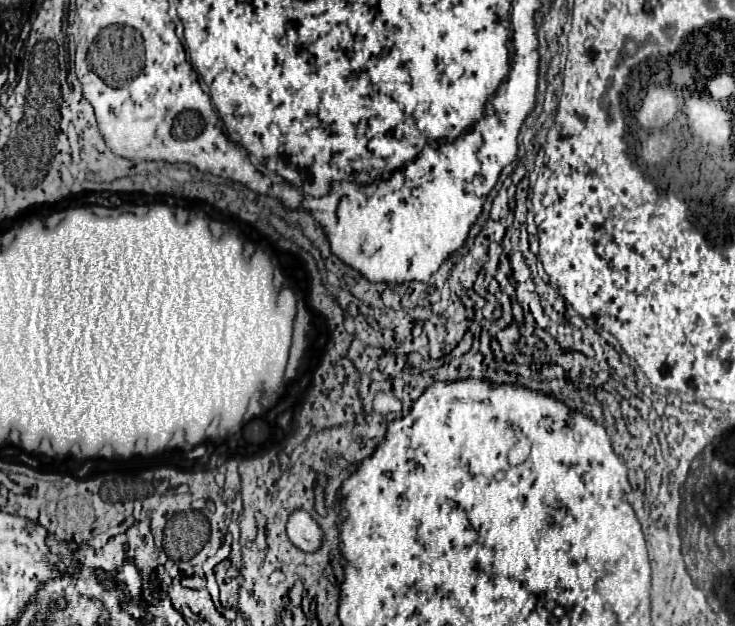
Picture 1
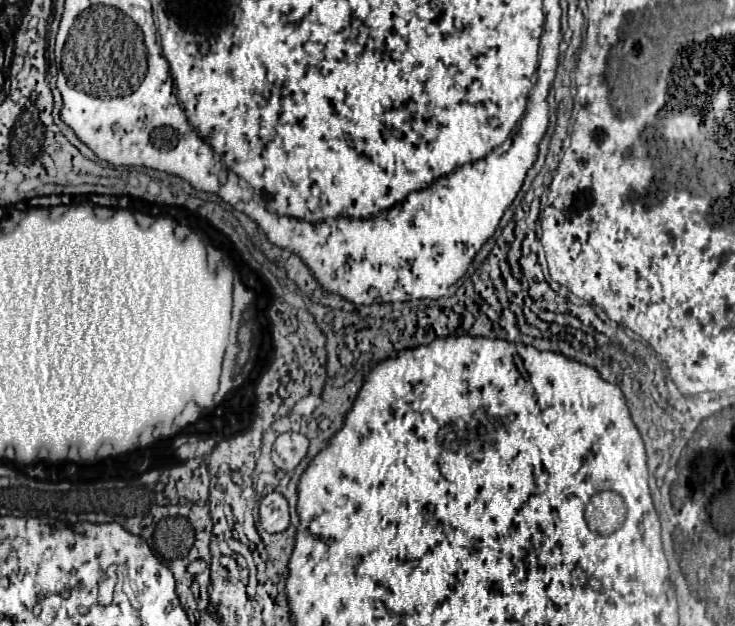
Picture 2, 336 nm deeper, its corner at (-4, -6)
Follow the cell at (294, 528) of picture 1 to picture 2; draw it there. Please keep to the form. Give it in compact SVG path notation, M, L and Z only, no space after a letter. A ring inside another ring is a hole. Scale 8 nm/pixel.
M269 492L261 498L259 522L267 532L283 532L289 526L289 506L279 492Z

